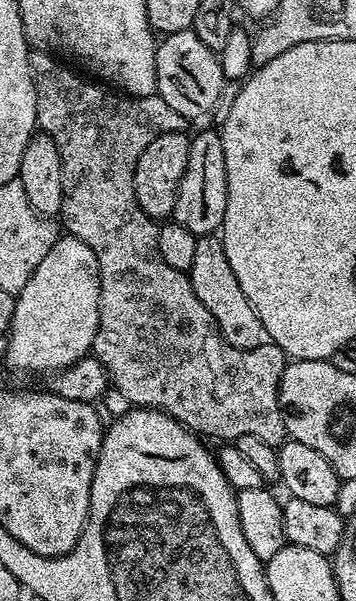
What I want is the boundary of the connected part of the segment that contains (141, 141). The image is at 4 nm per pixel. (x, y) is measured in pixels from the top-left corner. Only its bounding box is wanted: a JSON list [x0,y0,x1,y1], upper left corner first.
[29,49,287,448]

